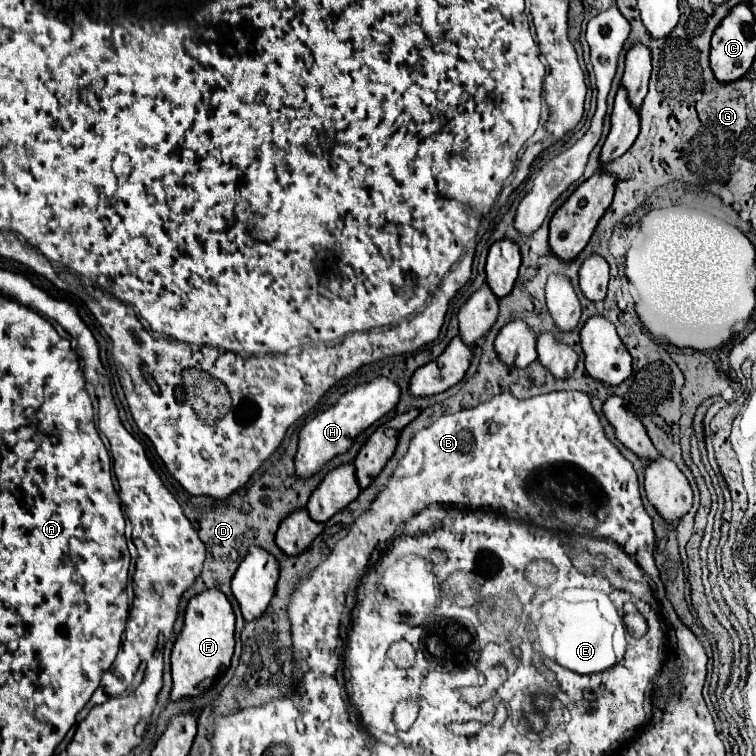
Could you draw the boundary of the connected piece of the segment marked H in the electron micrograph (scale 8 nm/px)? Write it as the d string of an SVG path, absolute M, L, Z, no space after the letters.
M377 376L365 384L355 386L353 390L345 392L335 406L317 414L311 422L307 422L299 432L299 450L295 456L295 468L299 476L313 476L319 472L333 456L343 454L353 444L353 438L393 410L399 402L401 388L397 382L385 376Z

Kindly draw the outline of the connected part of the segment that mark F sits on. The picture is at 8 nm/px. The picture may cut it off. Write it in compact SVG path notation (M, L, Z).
M207 588L187 602L185 624L171 650L171 674L173 674L171 700L203 694L207 686L219 678L219 674L231 664L235 646L233 634L235 614L223 592L219 592L217 588Z

